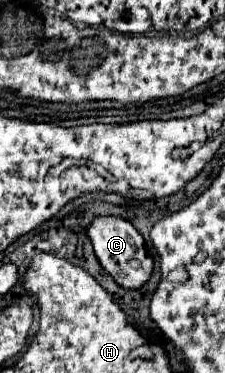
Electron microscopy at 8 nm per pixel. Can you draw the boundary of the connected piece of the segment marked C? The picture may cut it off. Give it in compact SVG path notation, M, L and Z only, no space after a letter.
M96 216L88 226L88 238L94 246L96 258L100 260L102 268L124 288L140 288L152 274L152 258L144 248L144 238L138 230L120 216Z

